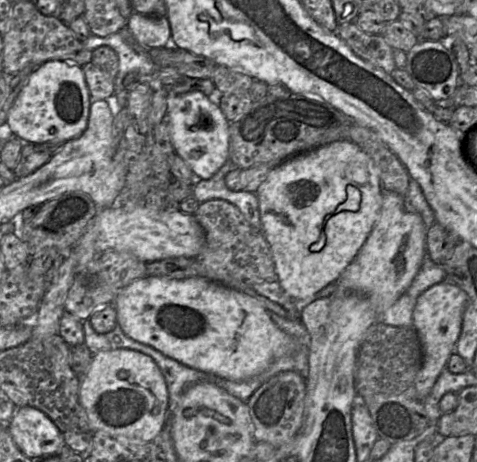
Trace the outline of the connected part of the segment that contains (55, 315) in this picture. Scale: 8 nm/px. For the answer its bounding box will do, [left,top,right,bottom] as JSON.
[31,201,204,339]

